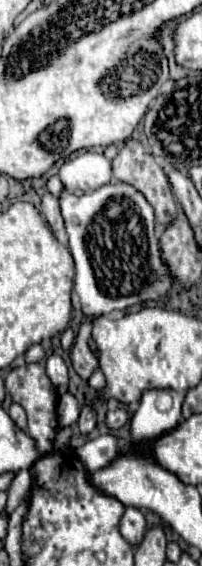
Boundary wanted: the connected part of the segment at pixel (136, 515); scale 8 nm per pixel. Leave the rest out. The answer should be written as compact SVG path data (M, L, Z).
M126 507L124 515L120 519L120 533L126 537L126 541L138 545L142 541L144 531L146 531L144 515L134 507Z

